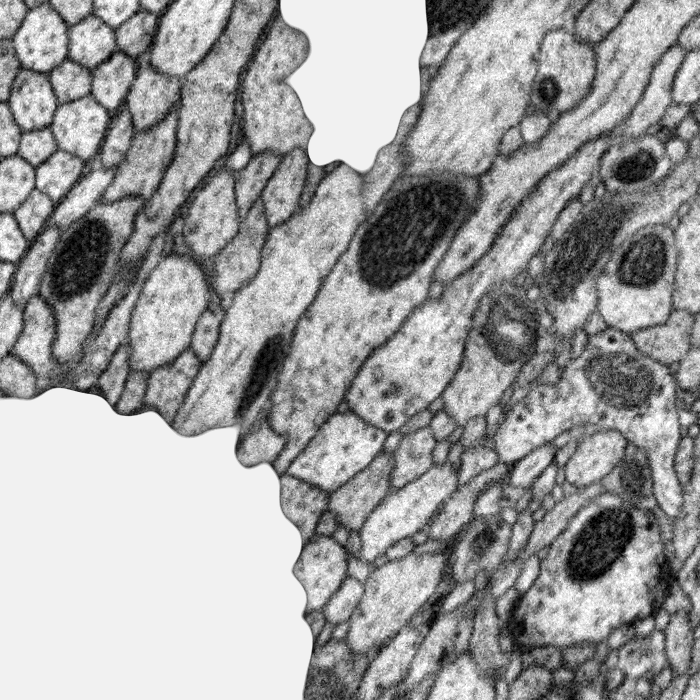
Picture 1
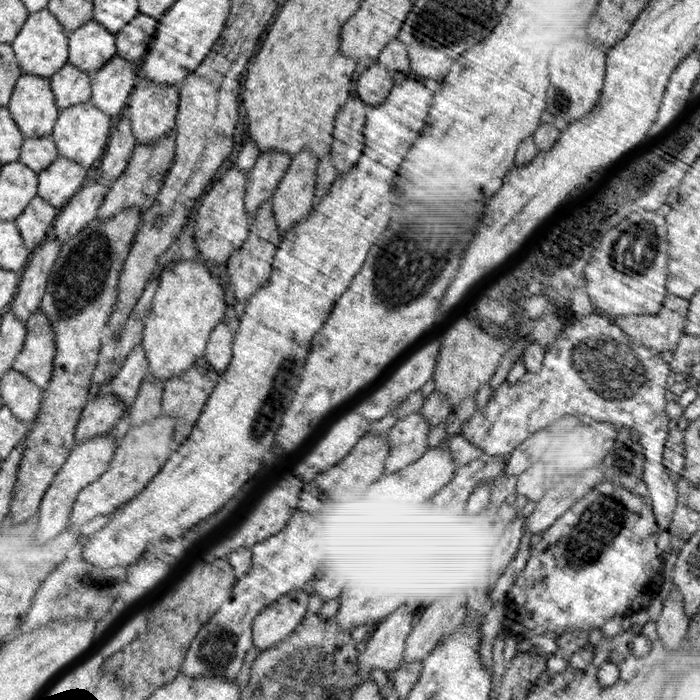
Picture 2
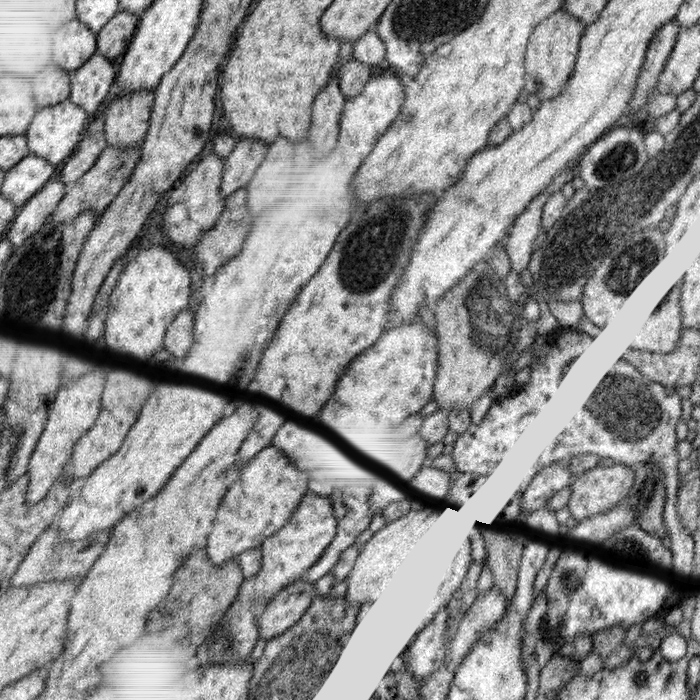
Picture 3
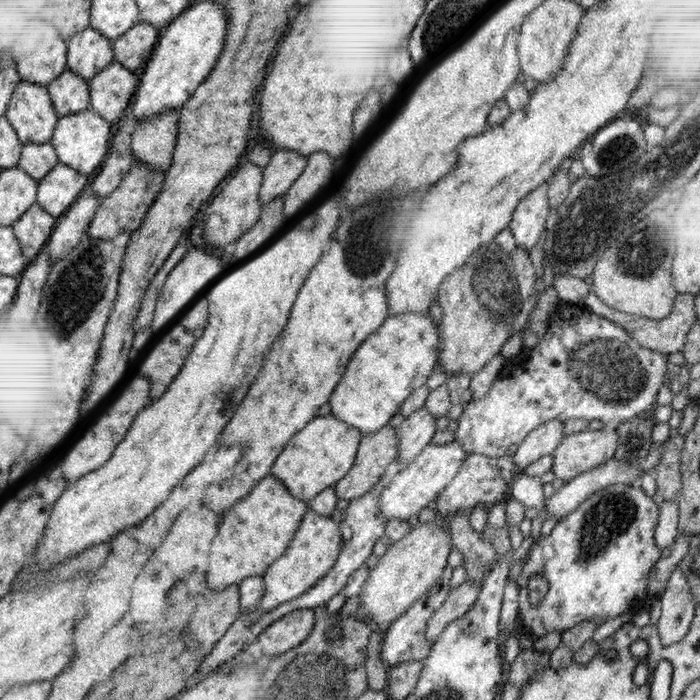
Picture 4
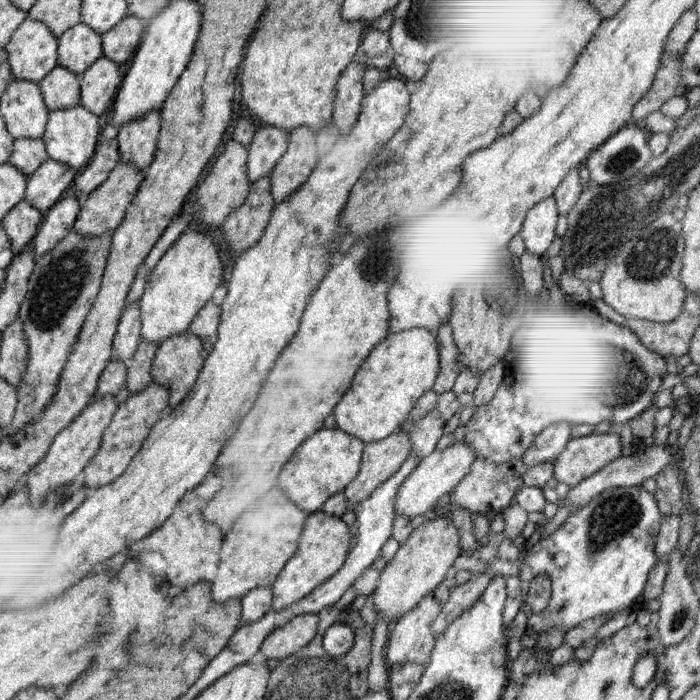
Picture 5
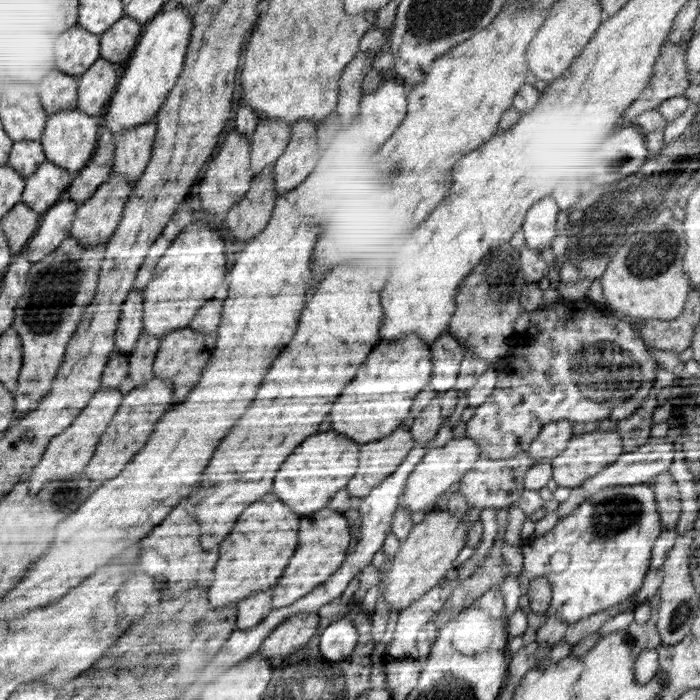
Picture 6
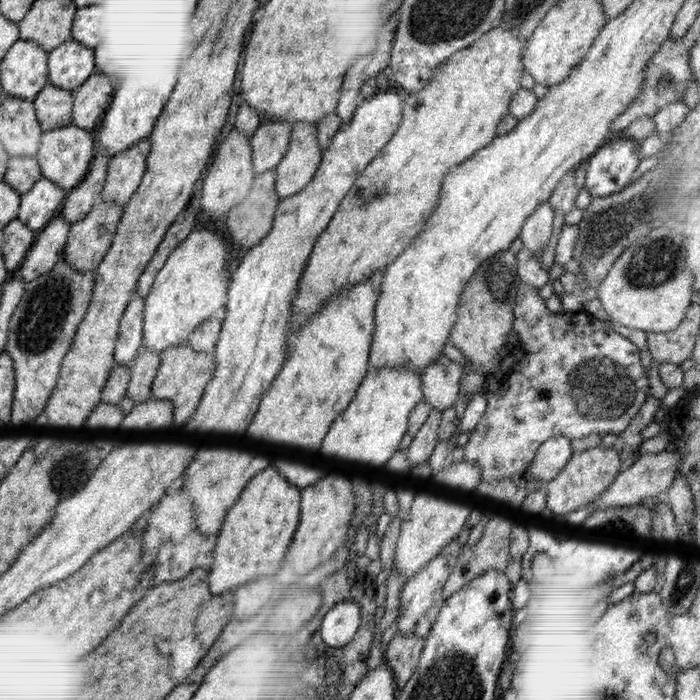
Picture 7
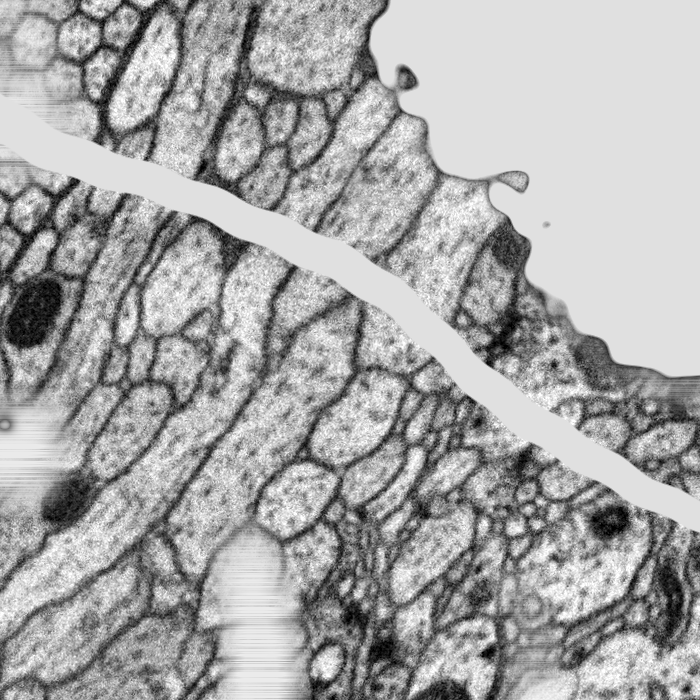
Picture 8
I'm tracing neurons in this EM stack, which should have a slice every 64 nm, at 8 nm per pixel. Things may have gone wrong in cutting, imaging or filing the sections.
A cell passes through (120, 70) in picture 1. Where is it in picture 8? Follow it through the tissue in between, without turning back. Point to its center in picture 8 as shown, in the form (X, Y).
(99, 72)

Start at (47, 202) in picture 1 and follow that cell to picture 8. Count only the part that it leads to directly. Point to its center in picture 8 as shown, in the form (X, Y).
(7, 243)

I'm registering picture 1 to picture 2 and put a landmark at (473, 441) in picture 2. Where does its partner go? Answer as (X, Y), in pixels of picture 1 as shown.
(480, 449)

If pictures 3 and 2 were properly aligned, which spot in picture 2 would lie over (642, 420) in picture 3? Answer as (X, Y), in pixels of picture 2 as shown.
(625, 380)

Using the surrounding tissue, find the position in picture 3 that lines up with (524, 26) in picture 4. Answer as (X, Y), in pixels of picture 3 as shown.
(529, 39)

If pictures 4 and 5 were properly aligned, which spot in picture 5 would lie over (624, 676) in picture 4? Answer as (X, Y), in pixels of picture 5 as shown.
(626, 678)

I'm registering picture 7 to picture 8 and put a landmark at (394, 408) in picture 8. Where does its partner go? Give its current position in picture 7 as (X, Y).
(401, 415)

